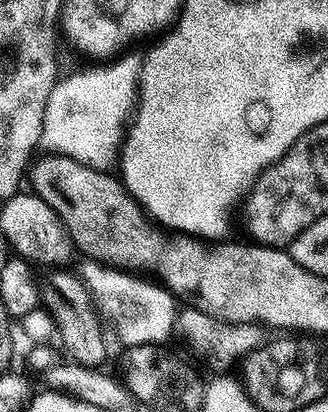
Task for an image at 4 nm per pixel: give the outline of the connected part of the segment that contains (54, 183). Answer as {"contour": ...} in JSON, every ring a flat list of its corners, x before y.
{"contour":[[46,154,42,158,40,161,37,159,31,165,31,191,38,198,42,198,47,206,52,207,63,220,65,230,69,232,70,238,75,244,75,251,80,254,85,252,89,261,109,265,127,273,148,274,146,272,153,272,157,277,152,276,169,290,177,301,185,300,183,303,189,308,197,308,200,312,210,314,228,324,266,326,266,318,262,314,258,314,268,304,270,288,266,284,270,280,278,280,282,284,284,276,286,276,284,268,288,268,288,262,292,266,290,278,298,278,298,274,304,269,302,266,298,266,298,262,294,262,292,255,284,248,269,248,267,244,255,242,207,244,204,241,207,239,200,236,173,234,150,219,148,212,124,187,123,179,117,178,111,171,100,171,66,156]]}

